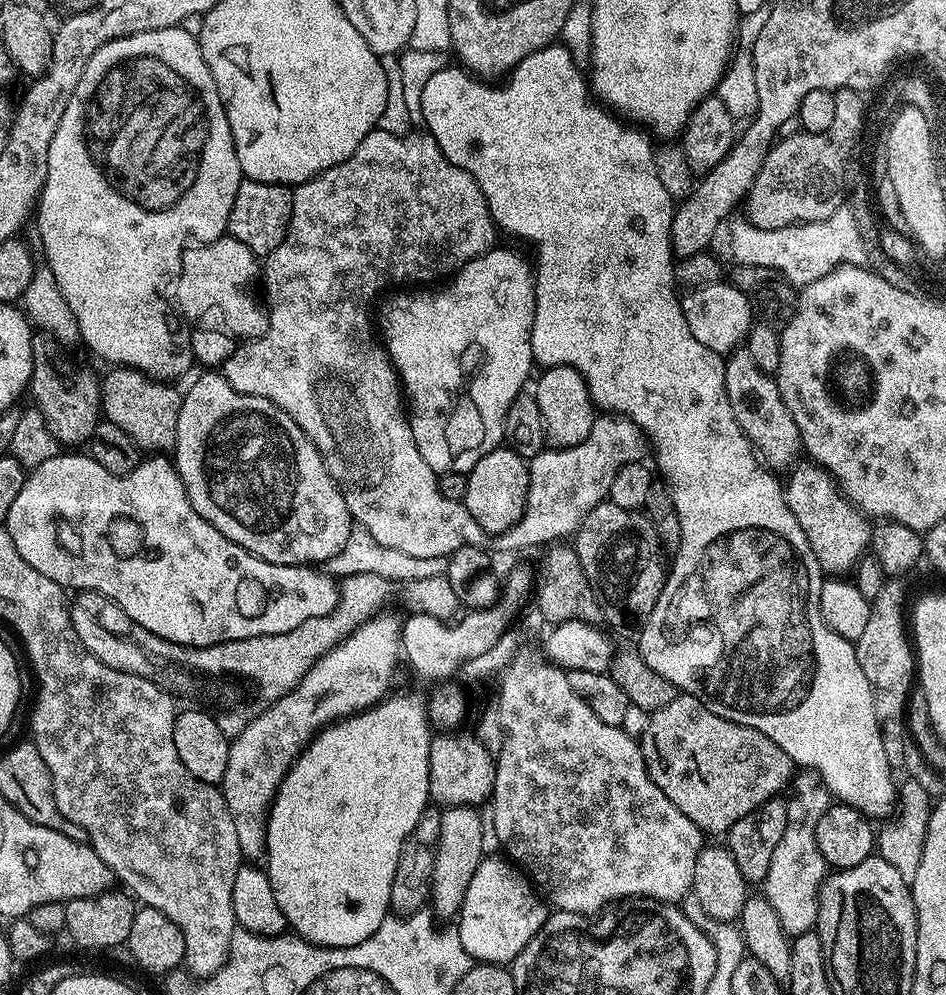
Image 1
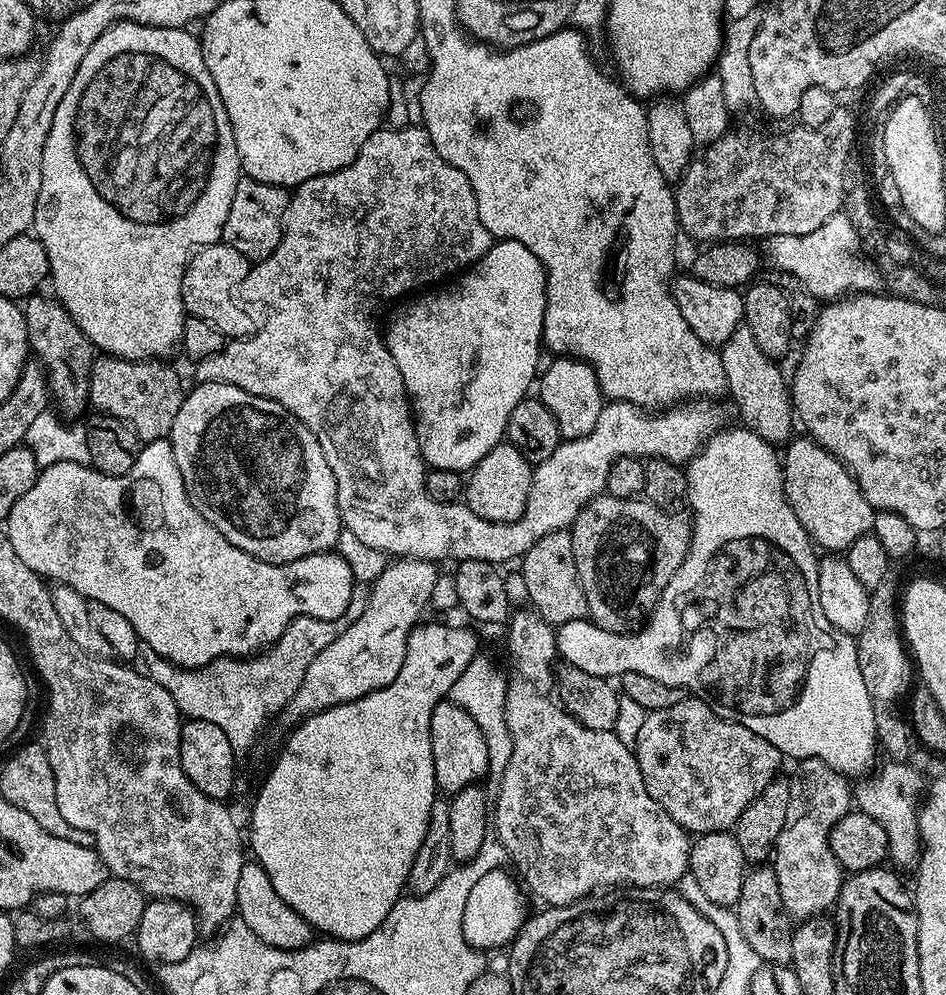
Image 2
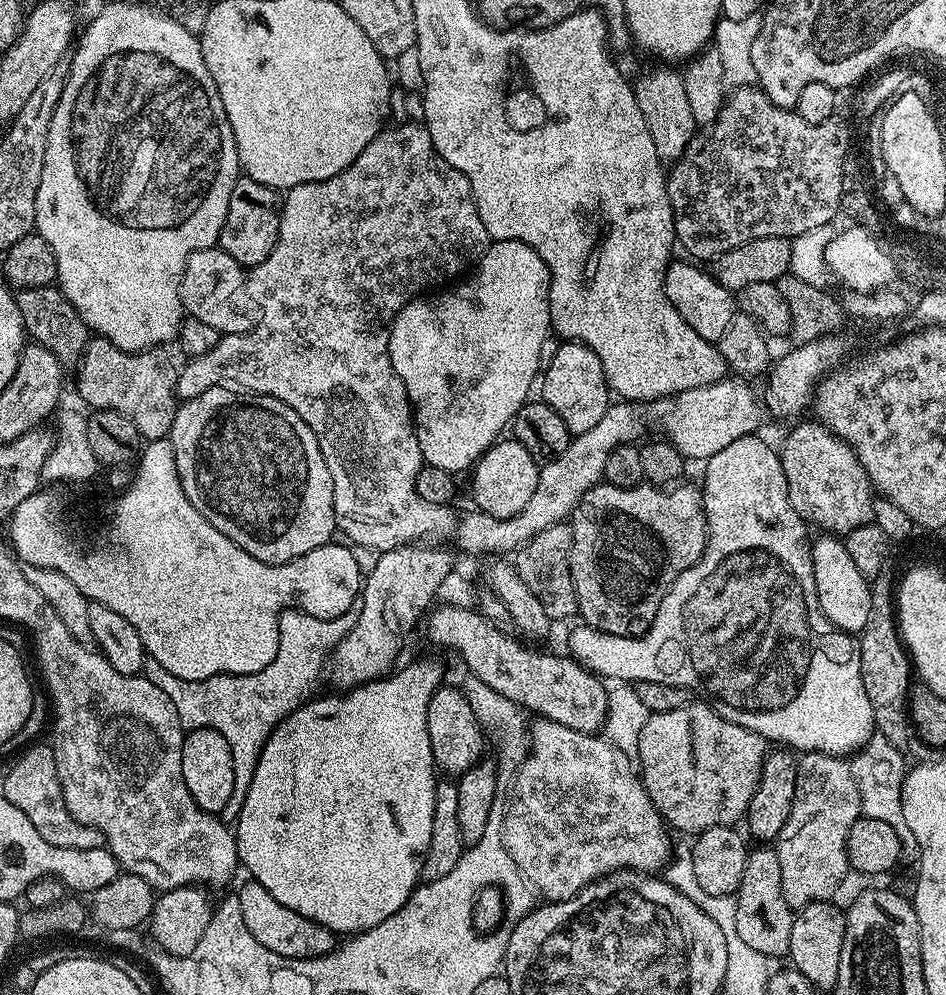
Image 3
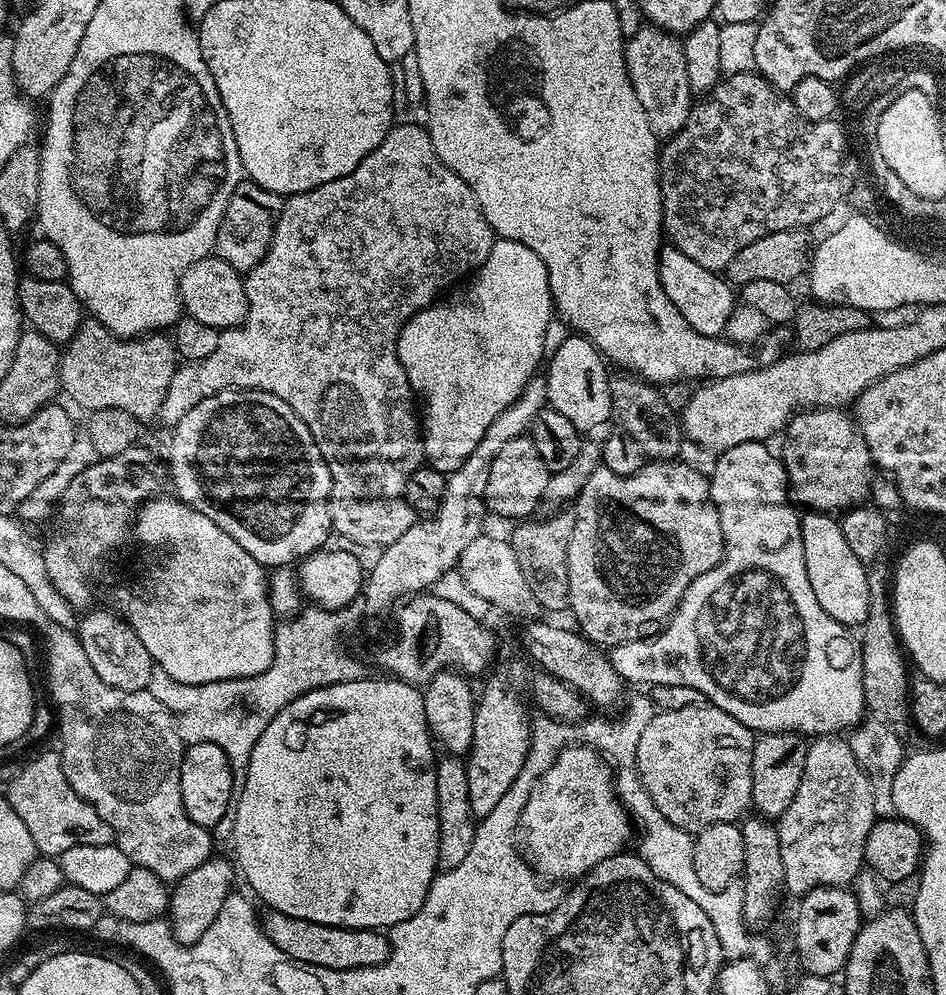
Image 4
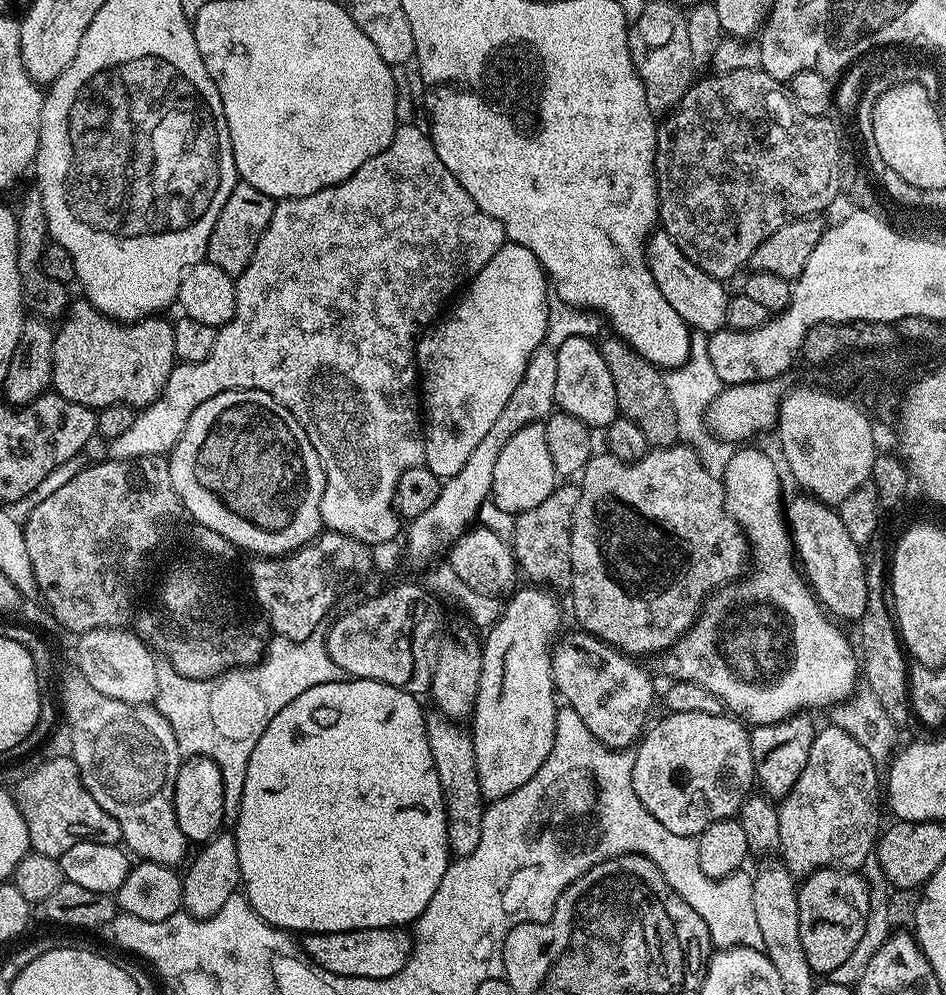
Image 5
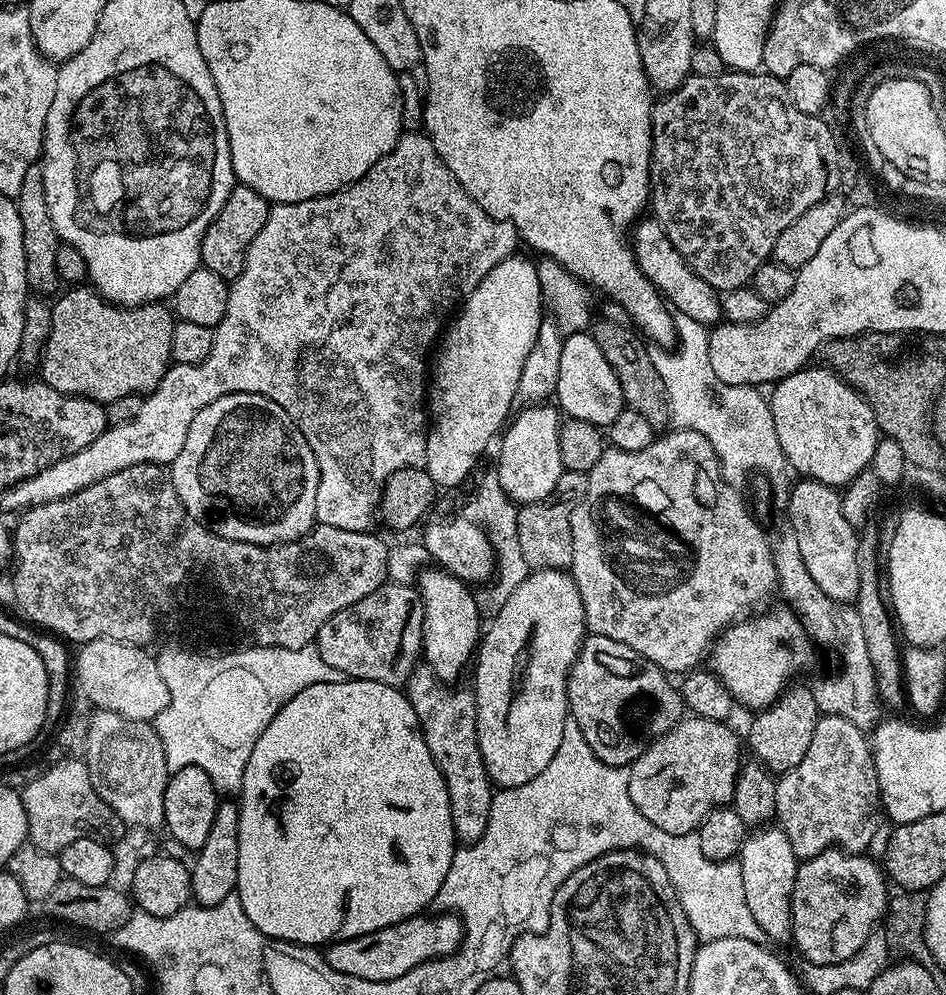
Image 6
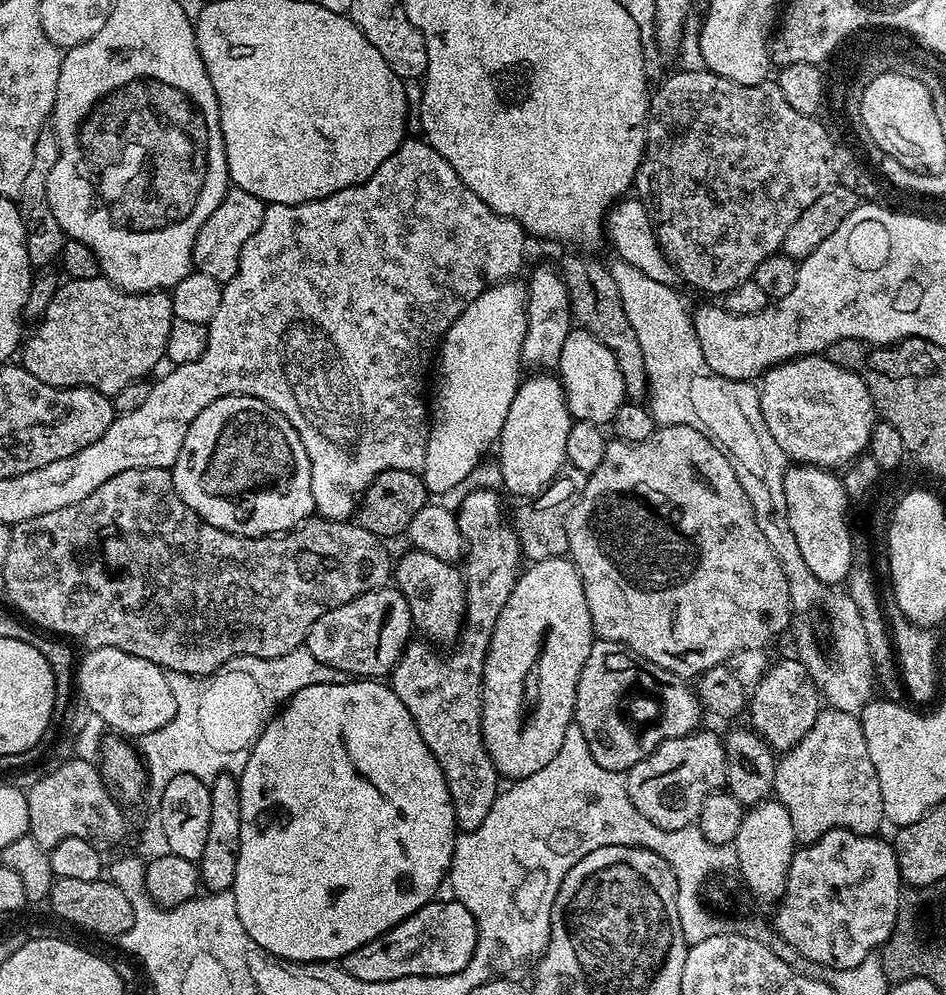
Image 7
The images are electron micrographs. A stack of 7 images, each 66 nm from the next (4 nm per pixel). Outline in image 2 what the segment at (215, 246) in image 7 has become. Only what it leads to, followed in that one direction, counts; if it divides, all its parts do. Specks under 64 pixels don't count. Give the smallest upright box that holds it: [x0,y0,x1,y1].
[223,175,289,262]

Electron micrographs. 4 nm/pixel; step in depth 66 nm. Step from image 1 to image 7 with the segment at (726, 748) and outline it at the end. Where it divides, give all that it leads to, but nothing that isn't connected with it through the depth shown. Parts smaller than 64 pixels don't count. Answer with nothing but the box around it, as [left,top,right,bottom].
[626,730,726,830]

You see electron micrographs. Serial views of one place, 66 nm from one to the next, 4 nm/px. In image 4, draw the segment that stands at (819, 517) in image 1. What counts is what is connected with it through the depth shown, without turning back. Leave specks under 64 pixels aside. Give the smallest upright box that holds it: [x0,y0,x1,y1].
[782,408,874,514]

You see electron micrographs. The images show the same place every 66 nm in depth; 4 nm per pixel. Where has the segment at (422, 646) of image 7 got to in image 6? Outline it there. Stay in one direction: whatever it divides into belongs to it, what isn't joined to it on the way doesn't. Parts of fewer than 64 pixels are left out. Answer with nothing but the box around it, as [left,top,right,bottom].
[406,666,494,845]

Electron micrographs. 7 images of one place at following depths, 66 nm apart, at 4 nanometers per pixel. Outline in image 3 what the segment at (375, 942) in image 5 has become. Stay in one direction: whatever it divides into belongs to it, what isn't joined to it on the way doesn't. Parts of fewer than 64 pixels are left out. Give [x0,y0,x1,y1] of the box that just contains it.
[238,879,337,960]

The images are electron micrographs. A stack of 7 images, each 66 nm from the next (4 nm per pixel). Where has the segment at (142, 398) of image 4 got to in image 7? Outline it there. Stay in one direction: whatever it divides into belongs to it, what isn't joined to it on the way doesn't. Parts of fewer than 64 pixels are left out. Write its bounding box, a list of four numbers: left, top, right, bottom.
[22,276,173,398]

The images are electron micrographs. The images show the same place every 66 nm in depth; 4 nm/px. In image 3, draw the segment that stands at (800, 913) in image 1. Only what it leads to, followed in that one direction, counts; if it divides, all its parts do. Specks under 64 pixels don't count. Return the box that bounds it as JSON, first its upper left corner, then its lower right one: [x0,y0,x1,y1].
[774,752,862,910]

